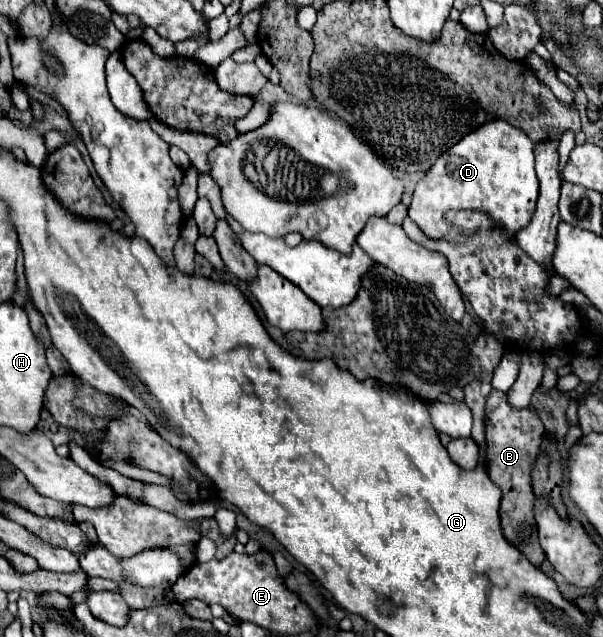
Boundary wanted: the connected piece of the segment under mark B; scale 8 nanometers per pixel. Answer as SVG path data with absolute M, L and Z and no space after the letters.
M492 389L486 401L486 445L488 445L488 477L502 489L500 523L502 533L510 545L514 545L532 565L540 567L544 551L538 543L536 519L534 519L534 491L532 491L532 467L540 455L540 443L544 425L536 409L514 409L508 403L504 391Z

